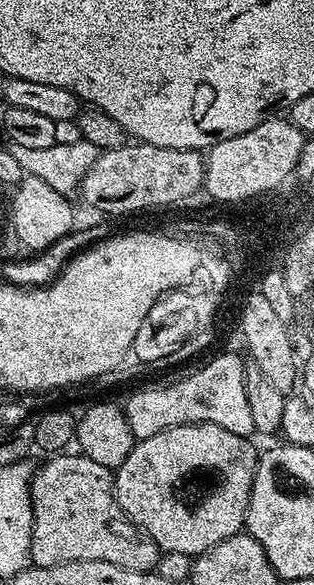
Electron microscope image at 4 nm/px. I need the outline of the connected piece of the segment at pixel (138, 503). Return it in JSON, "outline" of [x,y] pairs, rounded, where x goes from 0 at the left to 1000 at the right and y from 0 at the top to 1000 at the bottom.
{"outline":[[[608,723],[605,726],[545,730],[532,737],[506,737],[506,744],[481,744],[481,750],[436,754],[414,776],[404,778],[404,785],[395,785],[389,795],[366,803],[360,836],[373,843],[379,867],[462,916],[478,918],[500,930],[503,940],[532,945],[583,942],[583,949],[596,949],[611,956],[631,945],[685,935],[685,928],[710,928],[710,921],[771,909],[787,867],[793,865],[799,832],[806,831],[806,807],[818,803],[818,783],[825,779],[825,768],[815,768],[803,761],[806,757],[796,749],[748,744],[748,737],[723,737],[723,730],[697,730],[685,723]]]}

